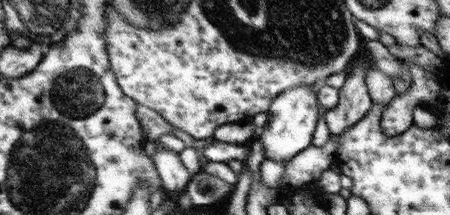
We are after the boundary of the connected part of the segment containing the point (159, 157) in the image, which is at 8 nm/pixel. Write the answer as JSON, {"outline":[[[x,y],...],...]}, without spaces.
{"outline":[[[160,143],[159,150],[151,157],[159,176],[162,178],[162,185],[166,193],[181,196],[185,192],[188,183],[191,181],[190,174],[178,152],[165,148]]]}

